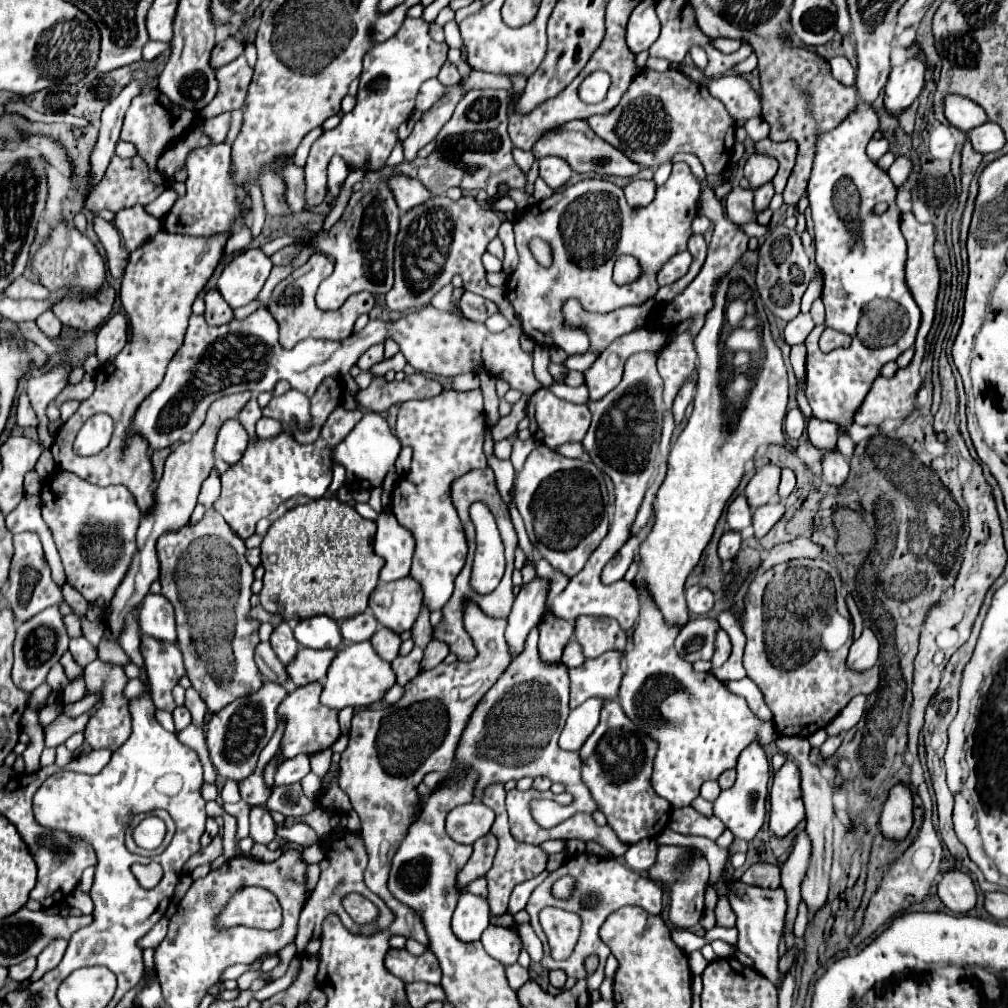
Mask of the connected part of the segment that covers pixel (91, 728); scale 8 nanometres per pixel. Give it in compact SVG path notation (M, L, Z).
M99 658L93 660L91 664L87 664L83 668L83 678L85 684L89 688L89 692L101 692L103 694L103 704L101 708L89 718L87 728L85 728L85 740L91 744L91 748L99 750L99 748L107 748L107 750L115 750L119 748L127 736L131 736L131 712L129 712L129 700L125 698L123 690L127 686L127 674L123 670L123 666L117 664L107 664L101 662Z

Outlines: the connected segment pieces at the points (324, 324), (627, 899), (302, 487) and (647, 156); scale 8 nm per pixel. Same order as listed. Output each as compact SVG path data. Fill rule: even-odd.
M321 252L313 254L305 266L305 274L301 272L293 272L291 276L287 276L285 280L281 280L275 290L273 296L269 300L269 310L275 316L275 320L279 322L279 342L283 348L293 348L297 342L305 340L305 338L329 338L329 340L343 340L351 334L355 320L361 314L367 314L375 300L369 292L359 292L349 296L345 300L345 304L339 310L321 310L315 304L315 292L319 288L319 284L323 282L323 278L327 278L333 272L333 260Z
M575 854L575 856L569 856L563 866L555 872L551 872L531 894L529 898L529 904L527 904L527 912L531 916L531 926L535 930L535 934L541 938L543 942L543 948L545 948L545 956L541 960L541 964L547 968L547 970L555 970L555 968L561 968L567 972L567 976L575 976L577 980L587 980L587 988L589 990L595 990L601 986L605 974L603 974L603 968L605 968L605 962L609 958L609 948L603 944L603 940L599 938L599 928L601 924L605 922L605 918L619 910L621 906L627 906L627 904L637 904L641 906L645 912L649 914L655 914L659 916L661 910L663 910L663 890L661 886L657 886L653 880L649 880L647 876L639 874L639 872L633 872L631 868L627 868L619 858L599 858L599 856L593 856L593 854ZM559 872L561 874L569 874L577 880L577 888L573 892L573 896L569 900L555 900L549 890L551 890L551 884L559 878ZM547 906L557 906L557 908L563 908L567 912L575 912L581 916L583 920L583 926L581 926L581 936L579 936L579 942L571 954L571 958L559 962L559 960L553 960L551 954L549 954L549 942L547 942L547 936L539 924L539 912ZM589 956L597 956L599 958L599 966L595 972L587 972L585 970L585 960Z
M341 406L335 408L335 412L331 412L327 422L321 426L321 436L317 438L315 444L299 444L287 432L269 440L259 442L251 440L243 458L225 474L221 474L223 488L221 498L215 504L215 510L245 540L255 532L255 526L261 518L275 512L275 508L281 502L289 500L291 496L303 494L311 500L323 498L333 480L331 456L335 444L339 444L353 430L353 426L361 420L361 416L363 416L361 410L347 412Z
M641 70L627 88L625 100L607 114L587 118L587 122L599 138L645 168L661 166L671 162L675 154L689 152L701 160L707 176L719 176L731 162L735 144L735 120L727 108L679 70Z

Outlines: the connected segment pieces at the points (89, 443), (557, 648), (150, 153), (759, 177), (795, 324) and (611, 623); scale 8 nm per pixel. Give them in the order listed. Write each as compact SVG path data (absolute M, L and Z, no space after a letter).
M107 414L91 416L79 430L73 450L79 456L97 454L109 444L113 433L113 420Z
M547 616L543 624L539 626L541 638L539 638L539 656L545 660L545 664L557 664L561 662L563 650L573 638L573 624Z
M147 86L129 106L127 114L125 114L125 124L123 124L123 130L121 130L121 140L127 140L127 142L133 142L137 146L137 152L139 156L143 156L147 160L147 164L155 170L157 168L157 160L159 156L163 154L165 146L175 140L177 136L183 136L185 130L171 130L171 122L173 122L173 116L167 108L159 106L159 100L163 98L163 94L157 90L157 88L151 88Z
M753 154L745 164L745 178L751 182L753 188L759 188L773 180L773 176L777 174L777 168L779 168L779 162L773 156Z
M807 312L807 314L799 314L797 318L793 318L793 320L785 326L785 332L783 332L785 342L787 342L789 346L801 344L801 342L805 342L807 334L809 334L813 328L815 328L815 322L811 320L811 314L809 314L809 312Z
M579 616L575 620L575 638L583 646L587 658L601 656L609 650L625 650L627 646L623 628L619 628L619 622L611 618Z

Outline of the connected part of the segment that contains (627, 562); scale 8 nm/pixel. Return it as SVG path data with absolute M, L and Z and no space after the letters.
M639 534L639 536L631 536L629 540L627 540L627 544L609 560L609 564L603 568L603 576L601 576L601 580L605 582L605 584L611 584L611 582L617 582L617 580L621 580L623 576L625 576L625 572L627 572L627 568L631 566L631 562L633 562L633 556L635 556L635 552L639 550L639 544L643 542L643 536Z

